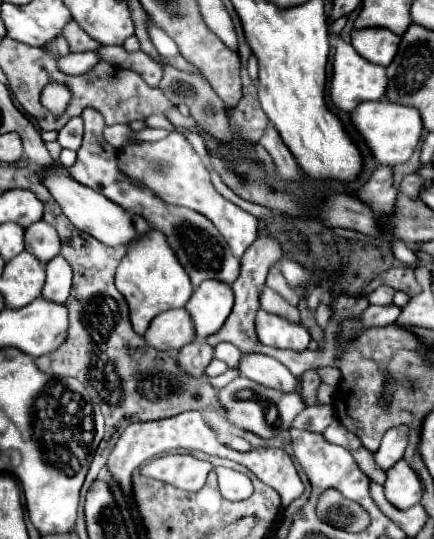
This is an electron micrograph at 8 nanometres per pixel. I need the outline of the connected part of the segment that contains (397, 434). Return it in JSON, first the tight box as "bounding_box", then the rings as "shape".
{"bounding_box":[376,426,408,470],"shape":[[[398,426],[394,430],[388,430],[384,434],[384,440],[380,444],[380,450],[376,452],[376,462],[382,470],[388,470],[394,466],[394,462],[402,460],[402,454],[406,450],[408,442],[408,426]]]}

